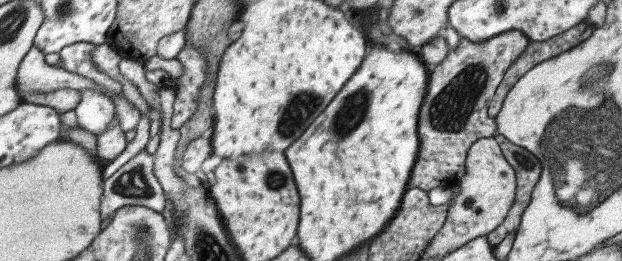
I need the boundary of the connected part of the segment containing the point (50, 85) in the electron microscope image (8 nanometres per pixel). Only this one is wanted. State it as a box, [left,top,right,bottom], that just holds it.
[17,46,93,93]

